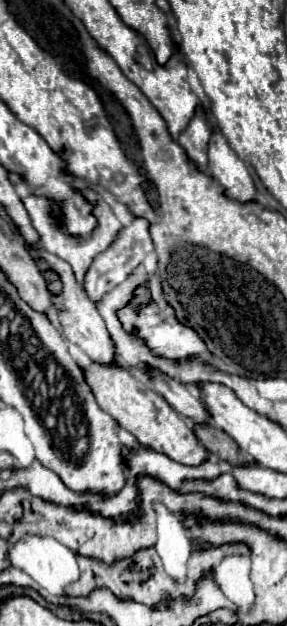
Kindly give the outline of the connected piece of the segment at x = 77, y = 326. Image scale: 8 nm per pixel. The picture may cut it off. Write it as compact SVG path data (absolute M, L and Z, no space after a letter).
M42 248L30 250L30 254L44 258L44 260L52 266L52 270L56 270L56 272L60 274L60 278L62 278L62 284L64 284L62 294L52 298L52 302L54 302L56 308L58 308L58 318L60 318L60 326L62 326L62 336L64 336L66 340L74 342L76 346L80 346L80 348L92 358L92 362L104 364L104 366L116 364L116 344L114 344L114 340L110 338L110 334L108 334L108 330L106 330L106 324L104 324L102 316L100 316L98 310L96 310L96 304L94 304L92 300L88 300L88 296L86 296L86 294L82 292L82 288L78 286L74 274L72 274L72 268L68 266L68 262L60 260L58 256L54 256L54 254L50 254L50 252L42 250Z

